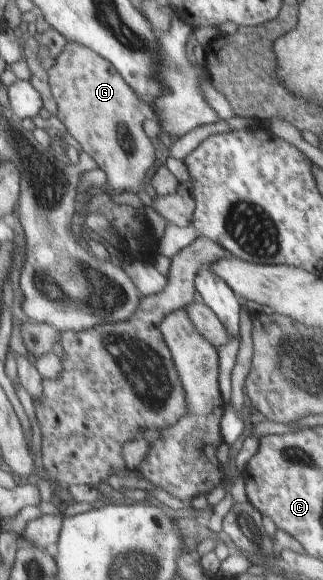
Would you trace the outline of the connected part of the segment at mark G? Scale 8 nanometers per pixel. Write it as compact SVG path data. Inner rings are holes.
M69 40L49 71L49 82L59 110L57 119L107 176L104 188L111 192L143 189L144 177L156 161L156 149L142 123L140 98L115 65L87 45Z

